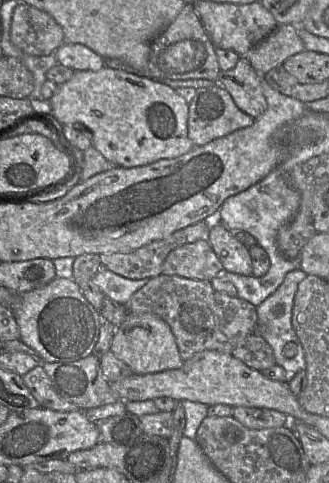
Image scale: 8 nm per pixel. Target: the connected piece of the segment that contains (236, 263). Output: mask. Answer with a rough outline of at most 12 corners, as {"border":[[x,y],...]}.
{"border":[[212,221],[207,240],[224,270],[252,276],[248,248]]}

